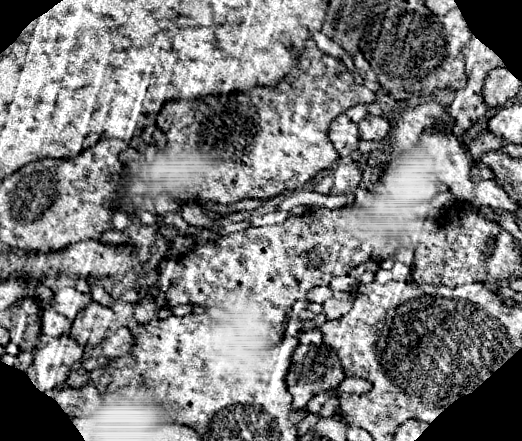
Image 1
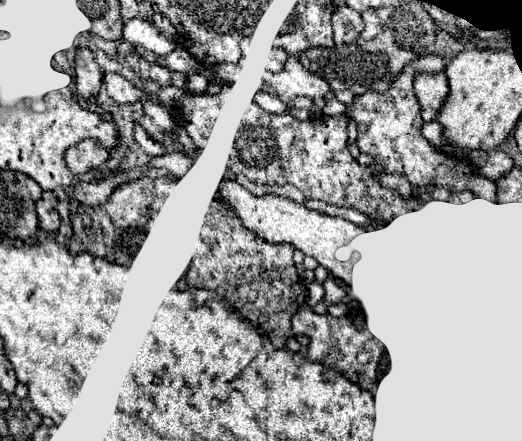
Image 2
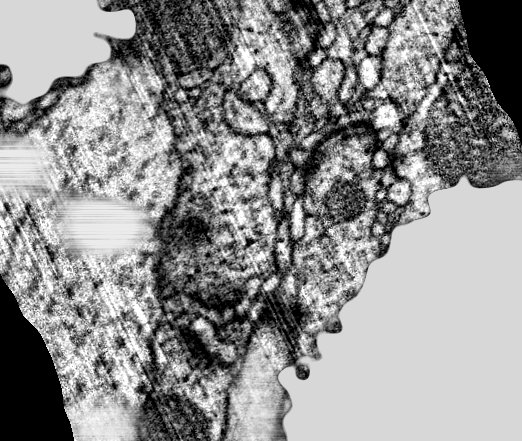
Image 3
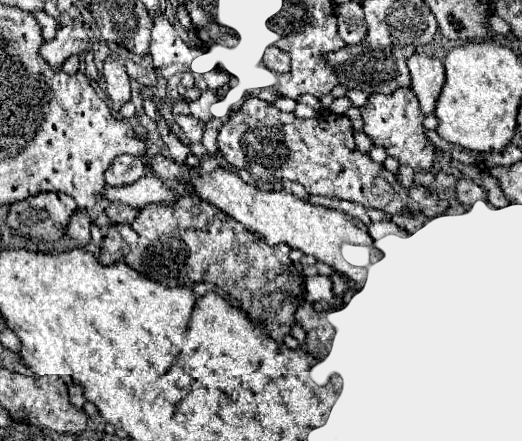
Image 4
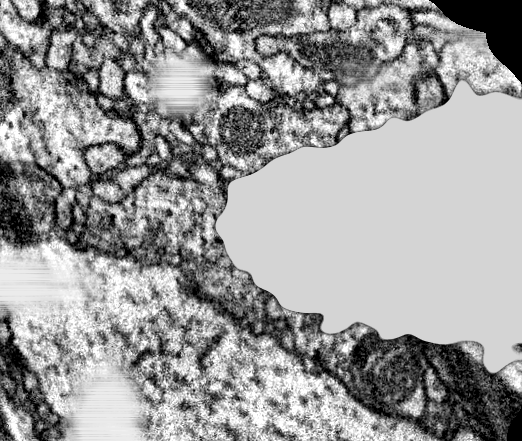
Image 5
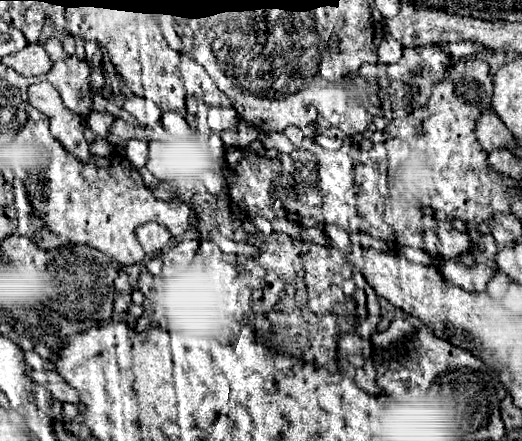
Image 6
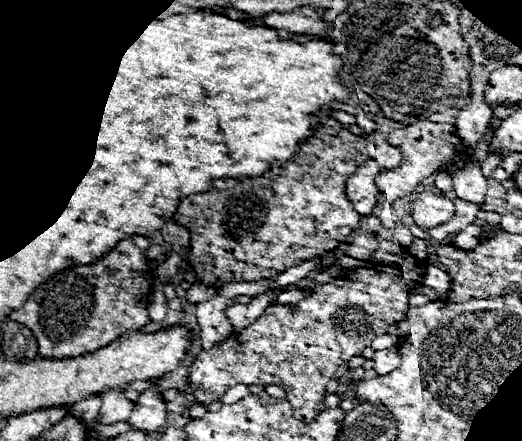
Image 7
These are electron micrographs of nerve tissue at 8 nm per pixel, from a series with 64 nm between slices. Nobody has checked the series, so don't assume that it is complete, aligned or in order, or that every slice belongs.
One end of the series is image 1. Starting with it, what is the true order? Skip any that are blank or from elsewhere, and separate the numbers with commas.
1, 7, 3, 6, 5, 2, 4

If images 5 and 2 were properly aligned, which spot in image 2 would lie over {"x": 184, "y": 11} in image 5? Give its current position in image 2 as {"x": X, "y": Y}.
{"x": 166, "y": 14}

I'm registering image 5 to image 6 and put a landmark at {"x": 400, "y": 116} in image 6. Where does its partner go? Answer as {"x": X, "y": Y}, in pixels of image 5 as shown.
{"x": 346, "y": 82}

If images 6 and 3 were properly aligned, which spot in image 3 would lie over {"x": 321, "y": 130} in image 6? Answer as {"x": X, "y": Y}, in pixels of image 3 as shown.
{"x": 388, "y": 213}

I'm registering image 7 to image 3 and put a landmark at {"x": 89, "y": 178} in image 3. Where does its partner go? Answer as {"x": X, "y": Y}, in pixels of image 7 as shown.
{"x": 229, "y": 94}

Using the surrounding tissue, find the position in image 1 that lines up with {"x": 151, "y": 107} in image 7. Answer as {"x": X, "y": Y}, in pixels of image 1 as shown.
{"x": 152, "y": 13}

